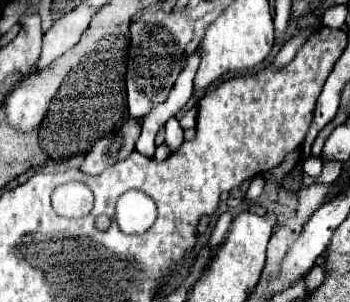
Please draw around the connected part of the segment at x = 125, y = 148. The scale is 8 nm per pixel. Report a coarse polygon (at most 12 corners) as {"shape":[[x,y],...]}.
{"shape":[[130,117],[88,151],[82,171],[102,173],[126,159],[142,123]]}

